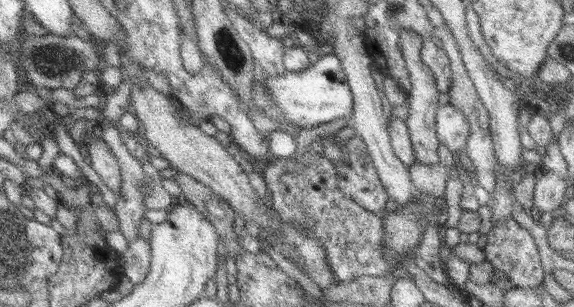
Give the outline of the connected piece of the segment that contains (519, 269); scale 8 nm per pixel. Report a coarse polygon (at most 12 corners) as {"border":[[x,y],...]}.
{"border":[[513,218],[495,224],[482,252],[517,288],[540,286],[541,258]]}

